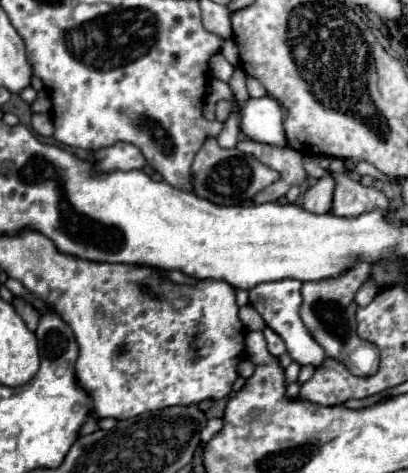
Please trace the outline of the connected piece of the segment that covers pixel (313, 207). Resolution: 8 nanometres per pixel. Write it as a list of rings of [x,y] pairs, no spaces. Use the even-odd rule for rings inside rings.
[[[324,175],[318,179],[314,187],[310,187],[300,203],[300,207],[308,213],[328,213],[332,207],[332,195],[334,195],[334,181],[330,175]]]

